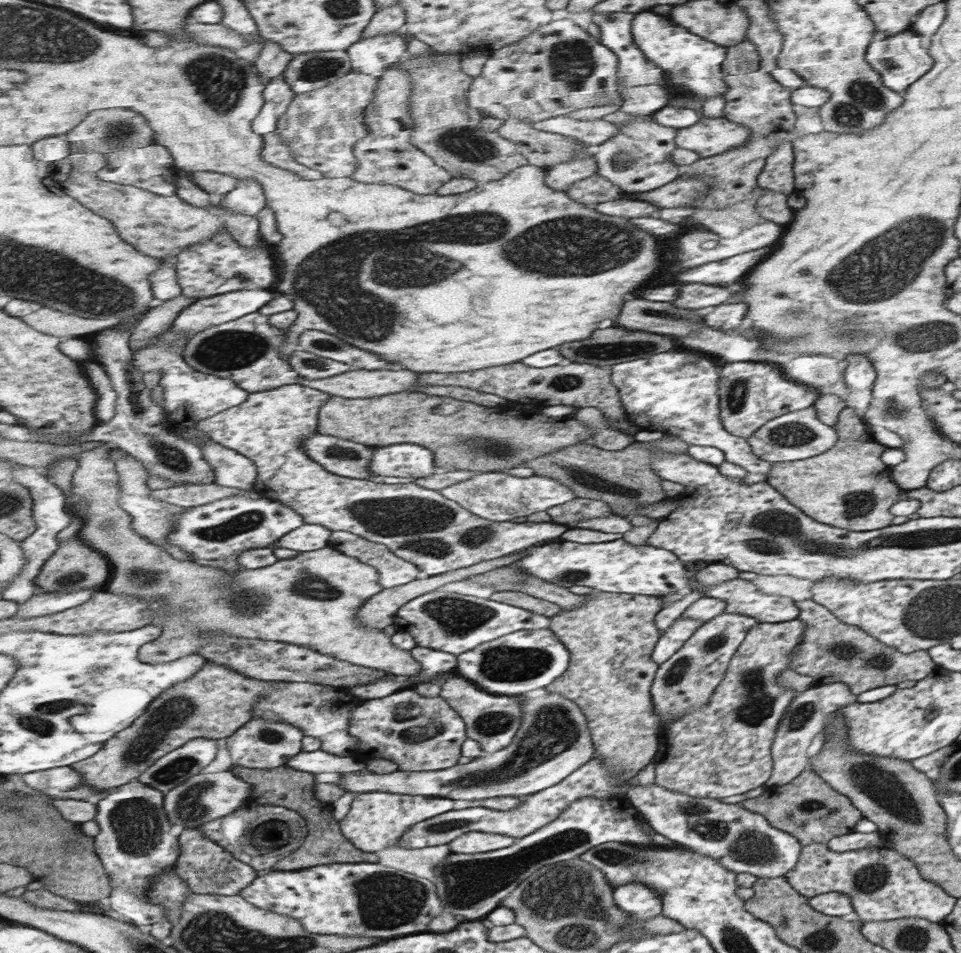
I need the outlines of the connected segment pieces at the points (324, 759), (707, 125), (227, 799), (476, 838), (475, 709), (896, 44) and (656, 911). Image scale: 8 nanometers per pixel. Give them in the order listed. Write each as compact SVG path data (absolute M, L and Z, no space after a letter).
M317 750L315 752L300 752L297 756L289 759L287 766L313 774L338 772L341 775L346 772L365 770L367 763L363 763L353 756L335 756L330 752Z
M701 118L693 127L678 130L677 148L691 150L700 159L719 155L747 143L751 132L725 118Z
M233 771L201 773L167 792L164 807L173 824L181 824L190 829L237 812L248 802L252 790L251 784Z
M475 831L467 833L467 836L460 836L459 840L453 840L450 849L455 854L479 854L509 848L517 841L512 836Z
M460 674L441 687L443 697L466 721L468 738L479 742L485 754L495 753L514 743L524 721L523 696L501 696L490 693Z
M913 30L901 31L897 35L876 37L867 47L866 60L871 68L882 76L883 84L895 92L904 92L933 66L933 58L929 55L926 41Z
M627 883L615 887L615 904L623 912L631 914L635 920L651 919L661 914L660 894L643 883Z

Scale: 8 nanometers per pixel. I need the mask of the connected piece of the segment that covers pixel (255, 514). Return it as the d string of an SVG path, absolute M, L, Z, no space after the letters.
M230 496L217 502L203 506L190 507L179 517L176 529L168 539L177 546L183 547L188 553L193 553L197 560L219 560L231 556L234 552L263 548L275 540L289 534L292 530L305 524L304 516L295 512L293 508L279 501L265 497L249 498L248 496Z

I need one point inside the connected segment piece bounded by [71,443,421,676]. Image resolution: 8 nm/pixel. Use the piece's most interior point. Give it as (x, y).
(313, 600)

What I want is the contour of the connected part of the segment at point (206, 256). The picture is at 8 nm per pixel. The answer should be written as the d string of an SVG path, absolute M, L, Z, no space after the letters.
M228 230L217 233L206 242L185 247L175 261L182 294L195 300L245 289L267 289L277 282L271 254L261 245L243 246Z

